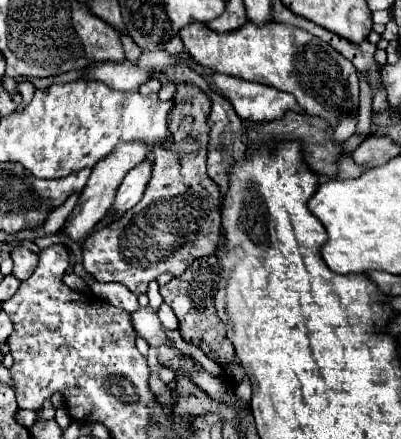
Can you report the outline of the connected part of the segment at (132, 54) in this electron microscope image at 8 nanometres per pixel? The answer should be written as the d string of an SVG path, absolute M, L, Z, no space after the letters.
M122 36L122 44L124 44L126 60L130 60L130 62L137 62L144 50L142 50L142 48L138 48L130 36Z

